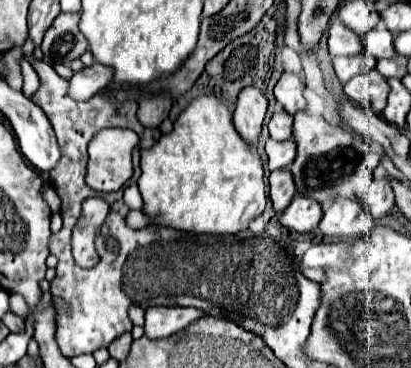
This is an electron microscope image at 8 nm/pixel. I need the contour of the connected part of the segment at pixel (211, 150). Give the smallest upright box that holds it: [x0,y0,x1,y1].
[137,95,267,235]

